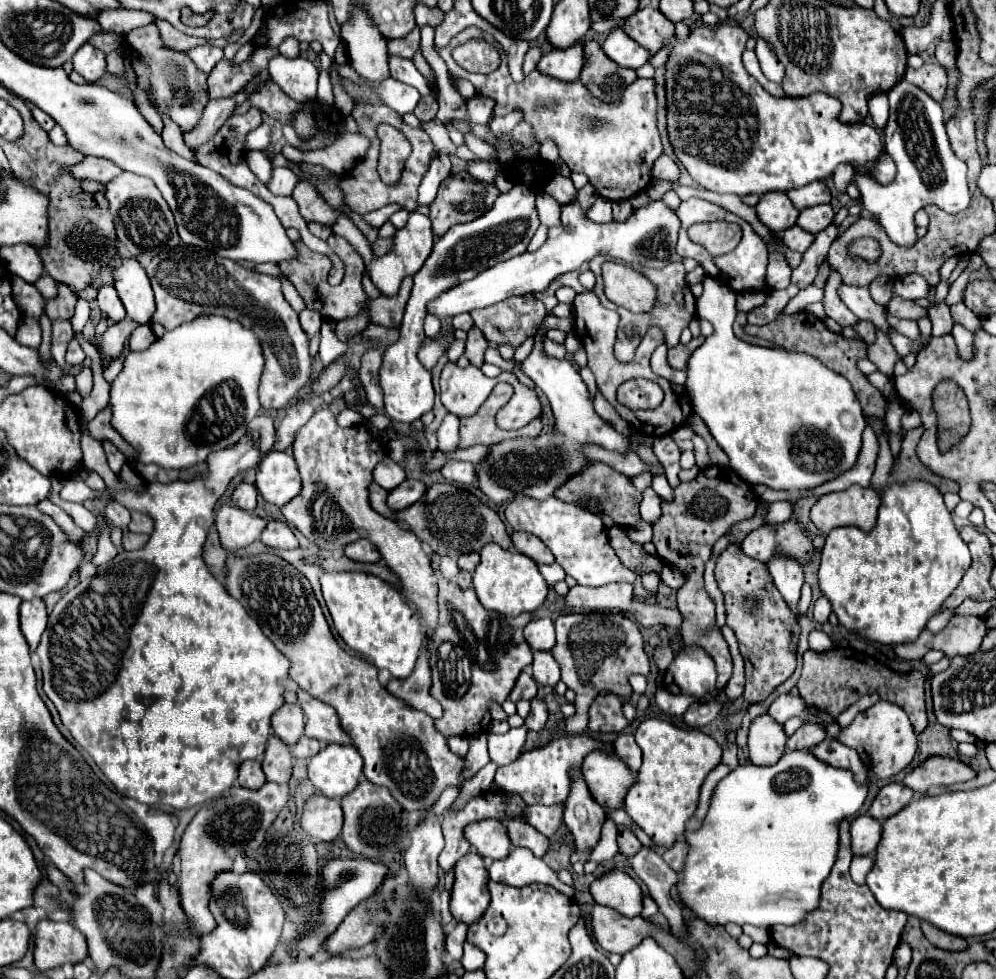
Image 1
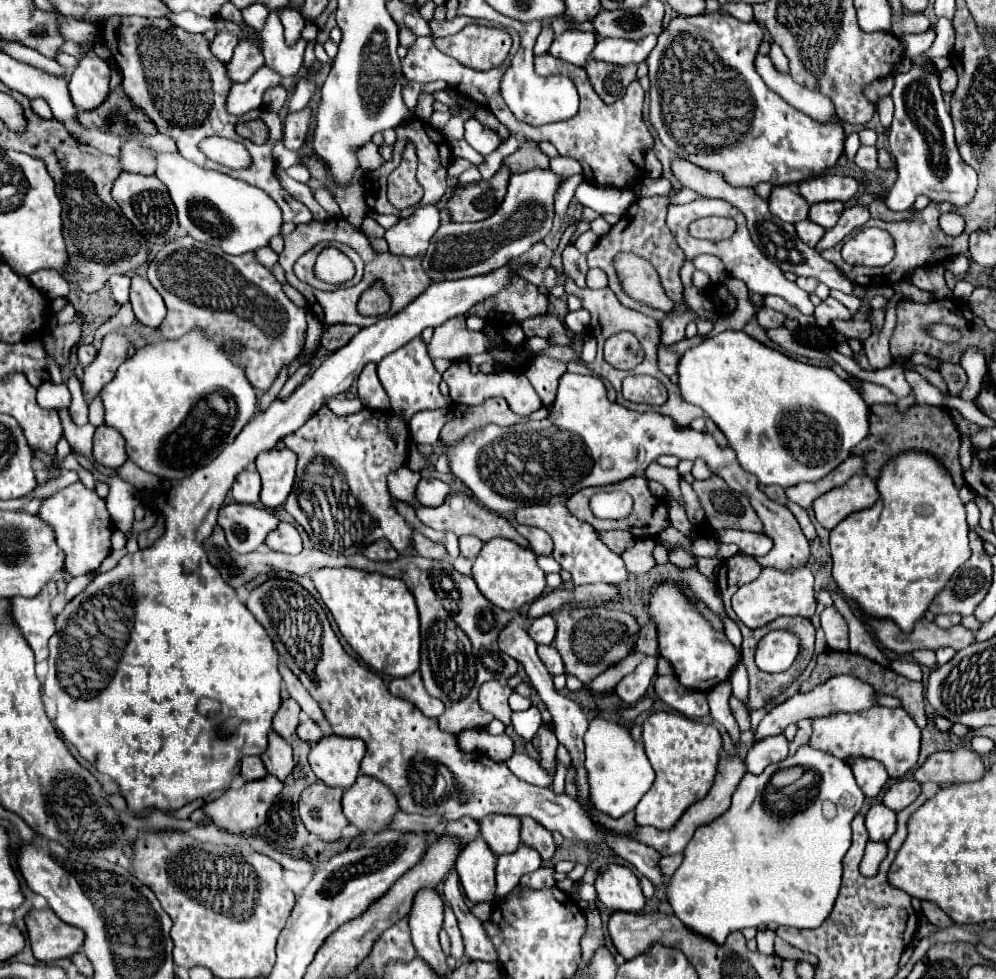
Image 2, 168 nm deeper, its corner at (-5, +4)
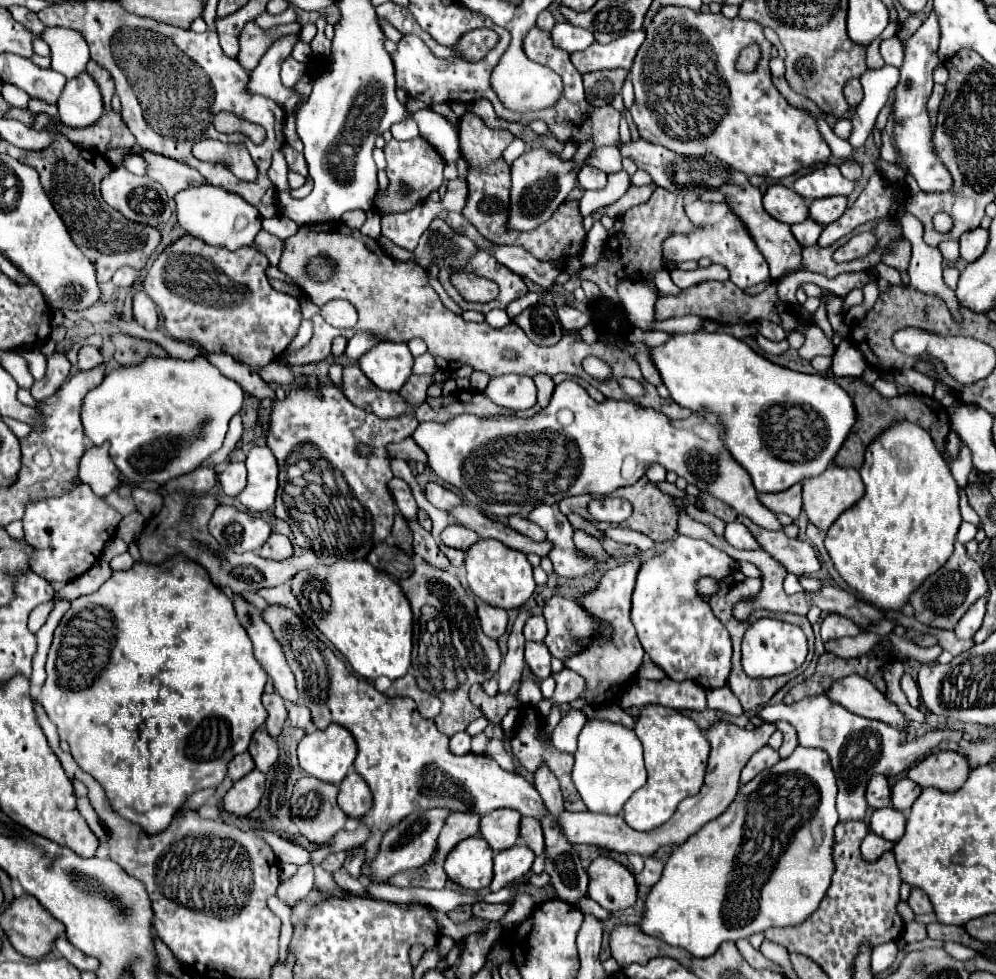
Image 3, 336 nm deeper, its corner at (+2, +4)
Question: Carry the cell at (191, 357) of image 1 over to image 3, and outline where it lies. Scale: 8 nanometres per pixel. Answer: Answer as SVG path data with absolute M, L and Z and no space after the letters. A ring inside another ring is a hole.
M148 358L142 366L120 366L106 374L102 384L90 390L82 400L80 418L84 434L94 446L110 442L110 458L128 480L166 484L172 478L196 470L212 452L220 450L228 422L240 412L242 402L244 390L234 380L222 376L206 358Z

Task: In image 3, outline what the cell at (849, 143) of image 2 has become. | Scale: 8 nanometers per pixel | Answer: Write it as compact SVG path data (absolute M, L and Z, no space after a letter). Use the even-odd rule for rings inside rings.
M840 118L840 120L832 126L832 130L834 130L834 134L836 134L836 136L840 136L840 138L848 140L848 138L850 138L850 132L852 132L852 124L850 124L850 120L848 120L848 118Z

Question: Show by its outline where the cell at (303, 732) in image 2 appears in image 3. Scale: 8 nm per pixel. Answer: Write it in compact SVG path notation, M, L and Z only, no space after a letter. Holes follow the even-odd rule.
M288 702L286 706L288 706L288 722L290 722L290 726L296 726L296 728L310 728L312 726L310 710L304 704Z

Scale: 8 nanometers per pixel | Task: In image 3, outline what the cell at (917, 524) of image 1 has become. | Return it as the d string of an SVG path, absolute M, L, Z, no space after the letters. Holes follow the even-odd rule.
M894 422L888 426L864 454L864 464L860 470L862 482L866 486L864 496L830 526L824 540L826 550L850 588L860 592L860 596L878 608L900 610L906 598L920 586L920 582L934 574L950 558L956 542L956 532L962 522L958 508L958 486L950 474L948 462L934 446L930 434L912 422Z

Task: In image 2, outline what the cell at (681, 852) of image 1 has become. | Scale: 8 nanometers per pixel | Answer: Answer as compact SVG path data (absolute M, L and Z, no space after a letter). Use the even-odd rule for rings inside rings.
M671 854L671 856L663 856L663 858L661 858L661 862L659 862L659 866L661 866L663 874L665 874L667 878L671 878L671 874L677 870L677 866L681 864L681 860L683 860L683 854Z

